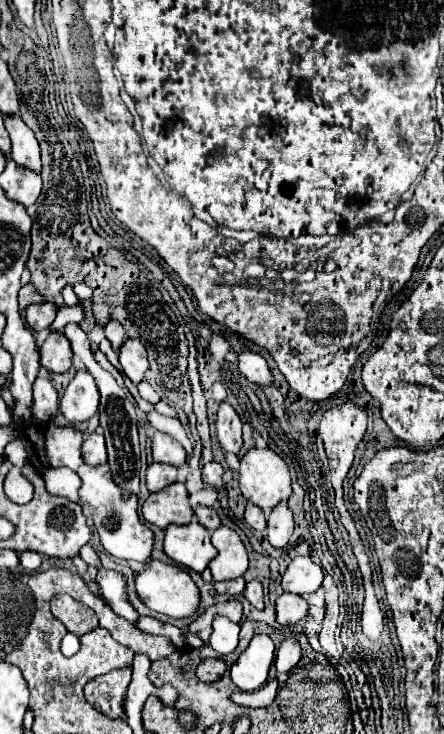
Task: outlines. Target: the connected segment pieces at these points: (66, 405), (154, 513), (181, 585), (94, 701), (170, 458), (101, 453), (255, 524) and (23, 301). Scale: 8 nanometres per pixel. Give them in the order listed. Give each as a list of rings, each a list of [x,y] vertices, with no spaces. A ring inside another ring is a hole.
[[[80,368],[76,378],[68,384],[64,396],[60,398],[60,410],[70,424],[88,422],[92,416],[98,414],[100,394],[96,382],[86,368]]]
[[[174,482],[160,492],[152,492],[142,506],[142,516],[158,528],[166,528],[168,524],[190,524],[194,510],[190,506],[186,486],[182,482]]]
[[[150,560],[146,570],[136,576],[136,590],[140,600],[154,612],[166,614],[170,618],[194,618],[200,608],[200,590],[190,578],[188,570],[176,564],[164,564],[158,560]]]
[[[114,668],[108,674],[92,678],[84,686],[86,700],[106,716],[122,718],[122,696],[130,684],[132,668]]]
[[[156,430],[152,436],[152,458],[154,458],[154,462],[182,466],[186,460],[186,452],[176,438]]]
[[[94,432],[84,440],[82,458],[88,466],[98,466],[106,462],[106,446],[104,446],[104,436],[100,432]]]
[[[248,502],[248,506],[246,506],[244,520],[254,530],[264,530],[266,528],[266,514],[260,508],[256,508],[256,504],[252,504],[252,502]]]
[[[32,284],[22,286],[22,288],[20,288],[20,294],[18,294],[19,311],[21,315],[24,316],[28,304],[32,304],[32,302],[40,302],[40,300],[44,300],[44,298],[42,298],[40,294],[34,292]]]

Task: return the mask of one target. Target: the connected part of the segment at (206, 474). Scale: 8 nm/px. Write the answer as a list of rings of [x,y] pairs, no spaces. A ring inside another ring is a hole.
[[[208,462],[208,464],[204,464],[204,468],[202,468],[202,480],[206,482],[206,484],[210,484],[210,486],[214,486],[214,488],[220,488],[220,486],[224,486],[224,482],[222,482],[222,472],[224,472],[224,468],[218,464],[218,462]]]

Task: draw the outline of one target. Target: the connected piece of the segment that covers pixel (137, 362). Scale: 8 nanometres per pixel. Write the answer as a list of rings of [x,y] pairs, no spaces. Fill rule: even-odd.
[[[126,340],[120,348],[120,364],[124,374],[134,382],[140,384],[148,372],[148,358],[146,348],[140,340]]]

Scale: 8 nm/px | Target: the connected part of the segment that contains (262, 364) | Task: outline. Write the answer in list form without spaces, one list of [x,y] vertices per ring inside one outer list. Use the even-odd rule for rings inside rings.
[[[244,350],[244,352],[240,352],[238,362],[240,362],[240,364],[238,364],[238,366],[240,366],[240,372],[242,372],[250,382],[256,382],[256,384],[260,384],[260,386],[270,384],[270,380],[272,380],[270,368],[268,368],[268,362],[266,362],[260,354],[256,354],[256,352],[252,352],[252,350]]]

